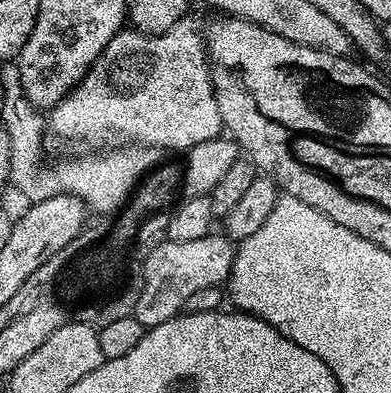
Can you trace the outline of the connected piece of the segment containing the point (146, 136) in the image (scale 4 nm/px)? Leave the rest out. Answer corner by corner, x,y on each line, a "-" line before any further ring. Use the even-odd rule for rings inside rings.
184,16
160,34
119,30
86,76
49,110
50,133
52,130
67,142
91,146
87,148
106,147
110,138
116,138
119,144
180,152
220,137
225,127
211,86
205,34
201,22
199,26
191,17

